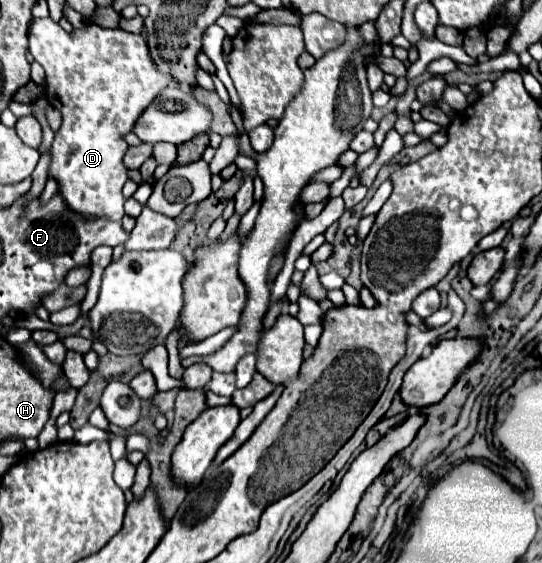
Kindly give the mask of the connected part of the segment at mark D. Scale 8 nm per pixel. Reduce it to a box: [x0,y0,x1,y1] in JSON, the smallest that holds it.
[29,16,173,220]

